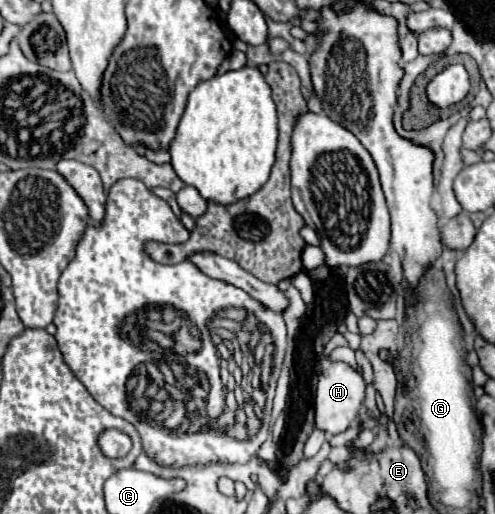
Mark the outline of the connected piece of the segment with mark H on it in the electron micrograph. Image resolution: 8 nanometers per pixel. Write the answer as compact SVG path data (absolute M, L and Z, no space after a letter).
M330 363L322 373L320 373L320 379L318 379L318 389L316 389L316 427L324 433L330 433L330 435L338 435L342 431L346 431L354 421L356 421L356 415L362 407L362 401L364 401L364 389L366 389L366 383L364 383L364 377L360 371L352 369L350 365L346 363Z

